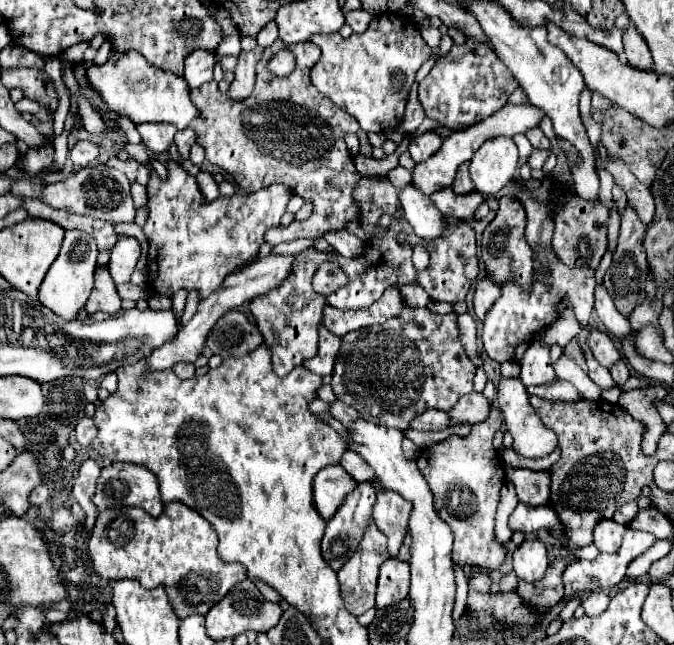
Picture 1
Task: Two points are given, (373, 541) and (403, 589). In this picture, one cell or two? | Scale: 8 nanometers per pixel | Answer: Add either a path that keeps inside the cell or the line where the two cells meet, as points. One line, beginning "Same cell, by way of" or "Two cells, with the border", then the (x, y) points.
Two cells, with the border (376, 607), (376, 586), (378, 583), (380, 568), (381, 565), (385, 561), (387, 561), (387, 559), (390, 558)

